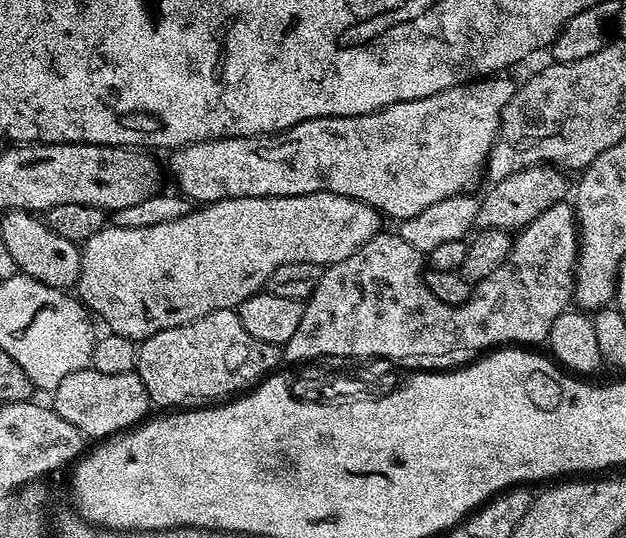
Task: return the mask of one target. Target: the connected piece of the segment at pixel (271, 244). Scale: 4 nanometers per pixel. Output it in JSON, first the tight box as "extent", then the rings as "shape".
{"extent":[75,193,382,343],"shape":[[[308,193],[294,197],[228,197],[222,201],[211,201],[194,208],[183,219],[175,219],[171,223],[155,223],[155,227],[131,227],[124,229],[118,225],[100,229],[91,239],[87,239],[80,246],[81,274],[75,286],[76,296],[82,305],[89,310],[94,318],[102,317],[105,320],[105,329],[111,333],[118,333],[130,337],[135,343],[140,343],[146,337],[155,335],[167,327],[179,327],[207,315],[211,311],[220,309],[236,309],[242,305],[253,293],[260,293],[266,288],[271,271],[275,267],[283,267],[283,263],[315,263],[328,267],[347,259],[347,255],[355,255],[363,243],[367,243],[374,235],[382,232],[382,214],[372,209],[367,203],[359,199],[351,199],[334,193]]]}

